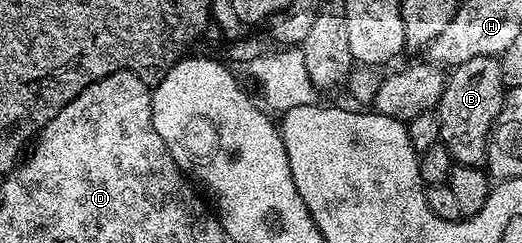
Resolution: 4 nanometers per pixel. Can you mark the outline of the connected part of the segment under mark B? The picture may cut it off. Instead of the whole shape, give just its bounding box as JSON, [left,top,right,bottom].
[434,56,505,167]

